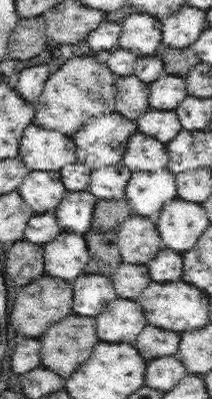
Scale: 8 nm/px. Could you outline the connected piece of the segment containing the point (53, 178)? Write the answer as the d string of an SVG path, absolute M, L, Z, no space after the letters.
M59 170L29 171L17 189L33 213L55 212L67 190Z

